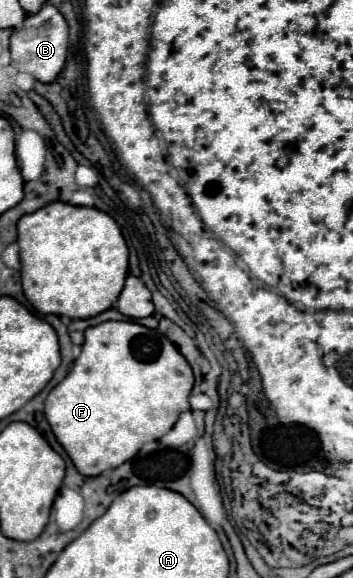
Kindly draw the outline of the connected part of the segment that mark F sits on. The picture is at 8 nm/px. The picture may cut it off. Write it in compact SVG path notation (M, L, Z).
M104 321L104 323L100 323L100 325L96 325L96 327L88 327L88 329L84 331L82 353L80 353L80 357L74 361L74 367L72 367L72 371L64 377L64 381L58 383L58 385L50 391L50 395L48 395L48 399L46 399L46 411L44 411L44 415L46 415L48 423L50 423L50 427L52 427L54 435L56 435L56 439L60 441L60 445L66 449L66 453L68 453L70 459L72 459L72 463L76 465L76 469L78 469L82 475L94 477L94 475L100 475L100 473L106 471L106 469L118 467L118 465L122 465L124 461L132 459L132 457L140 451L140 447L142 447L146 441L156 441L156 439L160 439L164 433L168 433L168 431L172 429L172 425L176 423L178 415L180 415L182 411L188 411L188 409L190 409L190 405L188 405L188 395L190 395L190 391L192 391L192 385L194 385L194 373L192 373L188 361L182 357L182 353L176 349L176 345L174 345L166 335L162 335L162 333L156 331L156 329L148 329L148 327L144 327L144 325L136 323L136 321Z

